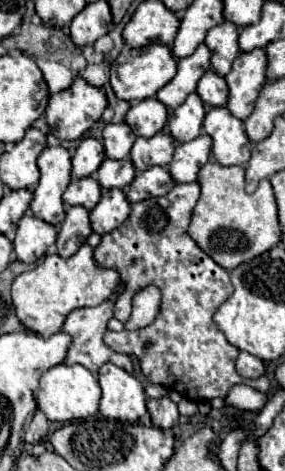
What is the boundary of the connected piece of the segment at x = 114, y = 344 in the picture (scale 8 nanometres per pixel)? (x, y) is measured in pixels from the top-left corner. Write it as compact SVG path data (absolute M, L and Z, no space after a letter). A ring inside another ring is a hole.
M197 181L177 183L165 195L167 201L163 201L163 197L151 197L151 199L133 203L127 221L123 221L123 225L113 229L111 233L103 235L101 245L95 247L95 261L101 267L117 269L125 283L125 291L119 293L117 303L115 303L115 317L119 321L125 323L131 317L131 305L133 305L135 293L147 289L149 285L155 285L161 291L159 315L149 327L145 327L145 331L121 331L121 333L107 331L105 343L113 351L137 355L137 359L141 361L141 371L151 383L159 383L167 389L175 389L183 397L189 397L193 401L211 401L213 397L225 397L227 391L237 383L245 383L257 391L267 393L269 381L266 376L259 379L243 379L237 375L235 361L237 361L239 349L229 345L229 341L225 339L225 335L219 331L219 327L213 321L213 315L219 309L219 305L231 297L233 285L229 281L229 271L217 265L211 257L207 257L207 253L203 253L203 249L199 249L199 245L195 245L195 241L187 233L193 207L199 201L199 193L201 193L201 185ZM147 341L153 343L149 349L145 349Z

